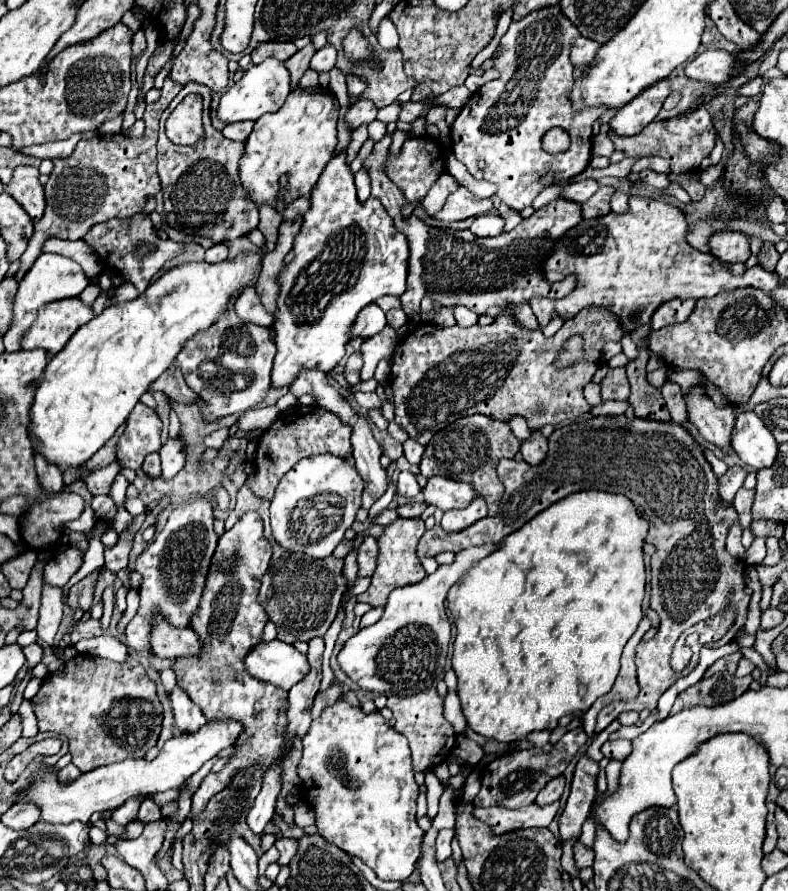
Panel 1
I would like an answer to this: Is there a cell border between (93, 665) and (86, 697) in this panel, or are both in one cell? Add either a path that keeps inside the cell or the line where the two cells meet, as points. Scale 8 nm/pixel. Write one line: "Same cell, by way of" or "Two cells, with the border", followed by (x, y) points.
Same cell, by way of (88, 681)

